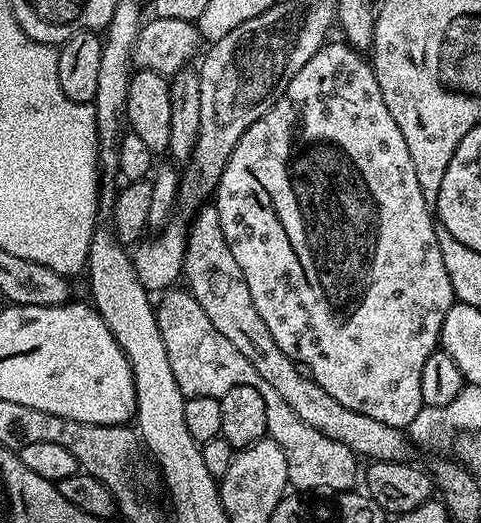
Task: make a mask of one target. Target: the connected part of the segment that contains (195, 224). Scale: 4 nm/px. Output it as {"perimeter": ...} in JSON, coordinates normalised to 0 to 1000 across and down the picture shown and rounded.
{"perimeter":[[[430,388],[412,402],[389,438],[389,470],[380,497],[380,530],[389,537],[387,551],[410,579],[418,579],[418,595],[435,602],[435,618],[518,694],[526,694],[526,709],[601,771],[601,780],[622,795],[632,809],[642,809],[651,824],[667,824],[667,832],[684,832],[684,839],[701,839],[701,847],[717,847],[738,864],[740,876],[763,874],[775,881],[834,881],[848,872],[846,851],[850,836],[844,826],[825,816],[809,816],[800,809],[784,809],[784,801],[767,801],[767,793],[751,793],[717,771],[701,771],[655,728],[624,719],[613,700],[613,685],[593,679],[576,656],[568,656],[568,641],[559,641],[559,625],[526,587],[526,564],[518,564],[518,541],[509,541],[509,526],[501,511],[493,511],[493,495],[484,495],[484,480],[468,465],[468,442],[459,442],[459,411],[445,390]]]}

